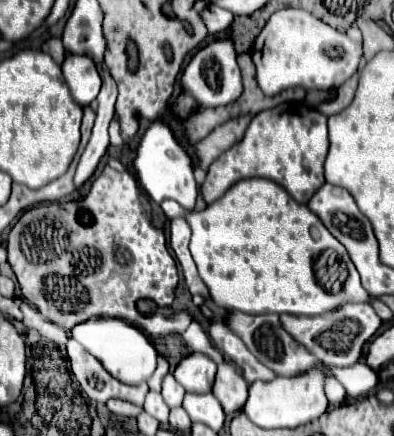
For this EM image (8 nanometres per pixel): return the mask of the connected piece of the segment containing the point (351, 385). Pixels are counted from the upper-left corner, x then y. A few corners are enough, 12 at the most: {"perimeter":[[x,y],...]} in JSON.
{"perimeter":[[364,362],[330,368],[349,398],[366,396],[378,384]]}

